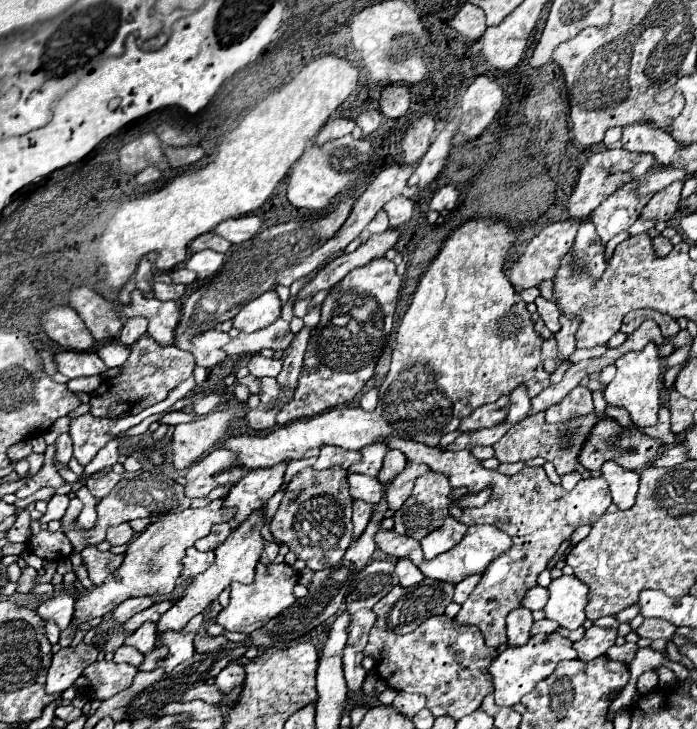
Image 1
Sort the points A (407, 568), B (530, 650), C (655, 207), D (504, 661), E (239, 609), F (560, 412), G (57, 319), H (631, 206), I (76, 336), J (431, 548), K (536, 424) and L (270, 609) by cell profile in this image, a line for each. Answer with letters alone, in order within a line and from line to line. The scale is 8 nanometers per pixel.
A
B D
C
E L
F
G I
H
J
K

